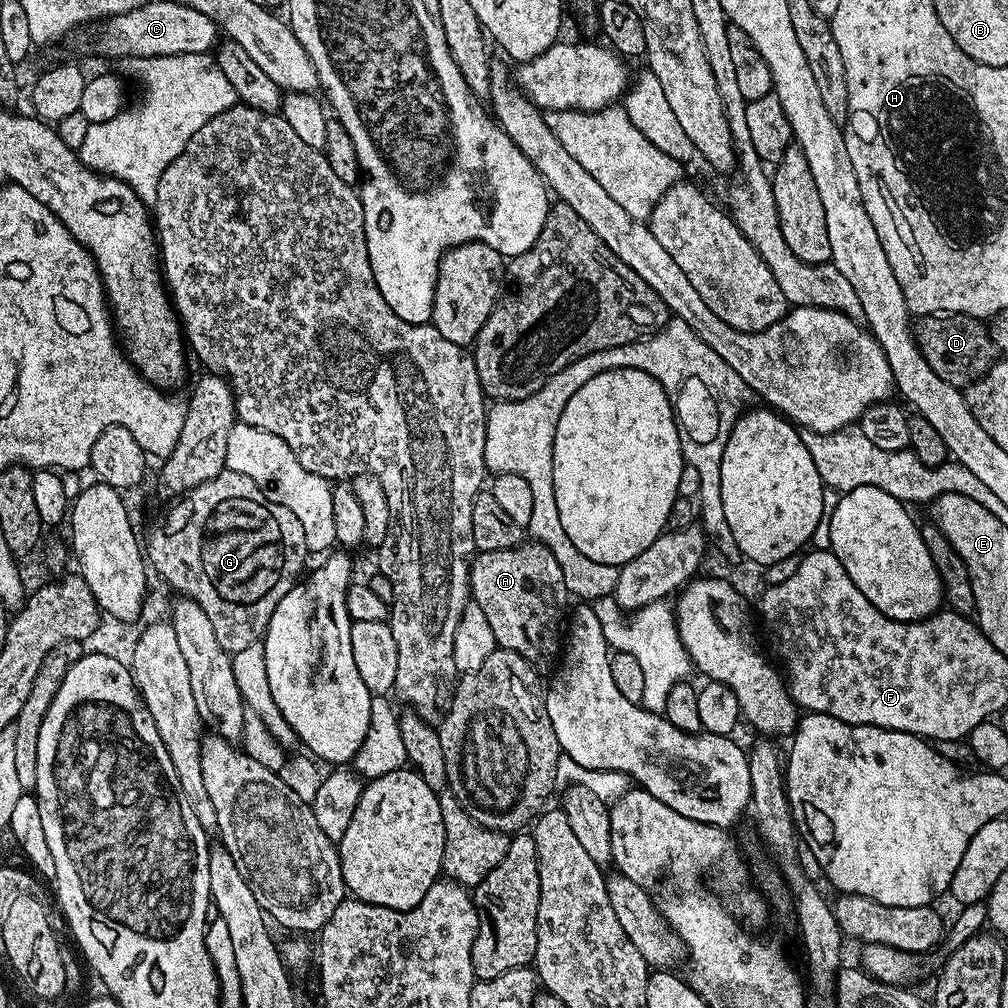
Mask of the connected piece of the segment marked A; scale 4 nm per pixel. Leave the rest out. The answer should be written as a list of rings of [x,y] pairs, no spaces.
[[[521,542],[510,550],[476,552],[468,569],[468,590],[474,603],[486,610],[486,618],[490,621],[490,630],[494,630],[497,645],[514,650],[514,654],[522,654],[522,658],[529,660],[537,672],[544,674],[548,667],[551,669],[557,663],[562,652],[562,625],[566,620],[570,593],[566,578],[562,578],[562,566],[558,566],[558,558],[554,558],[552,551],[544,544],[528,543]]]

